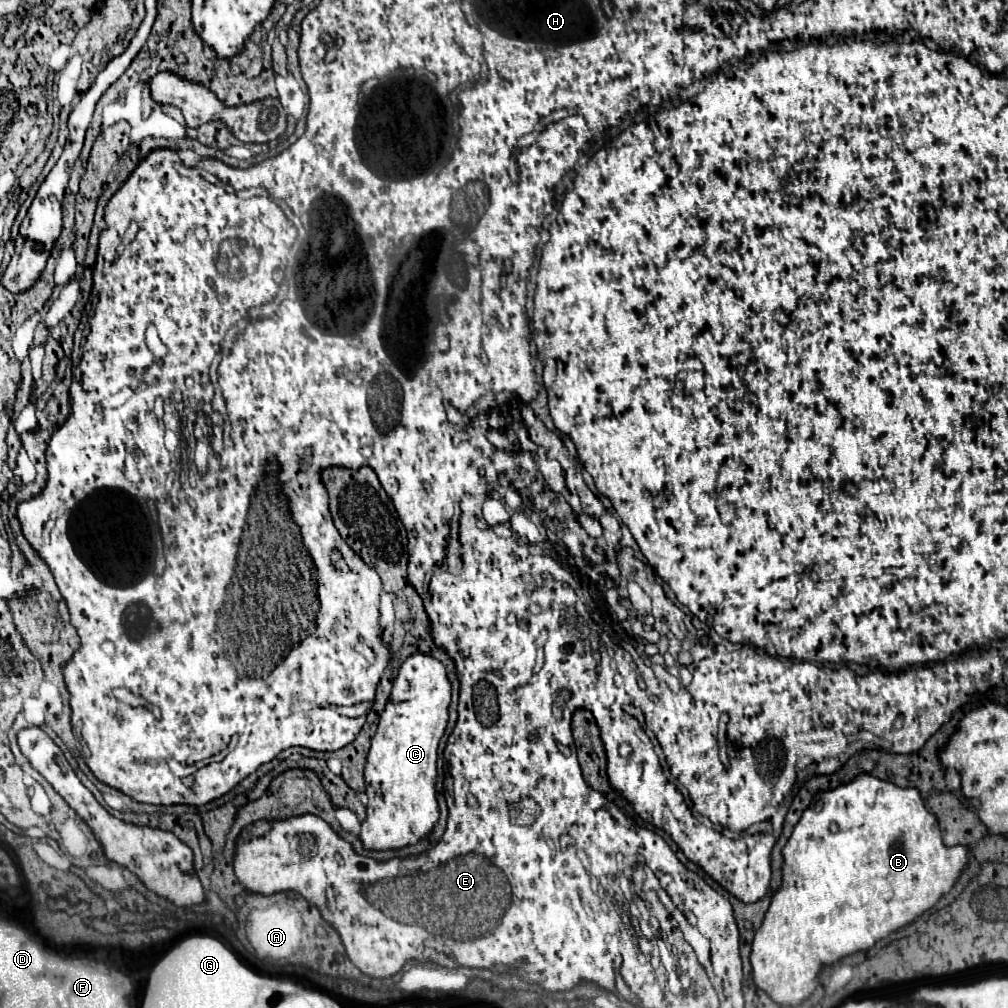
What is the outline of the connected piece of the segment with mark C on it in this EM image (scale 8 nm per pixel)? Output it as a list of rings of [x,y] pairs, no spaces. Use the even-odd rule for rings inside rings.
[[[431,654],[409,656],[393,682],[391,698],[381,714],[365,764],[367,818],[359,832],[365,850],[399,850],[413,846],[437,826],[437,748],[447,728],[449,704],[451,682],[445,666]]]

